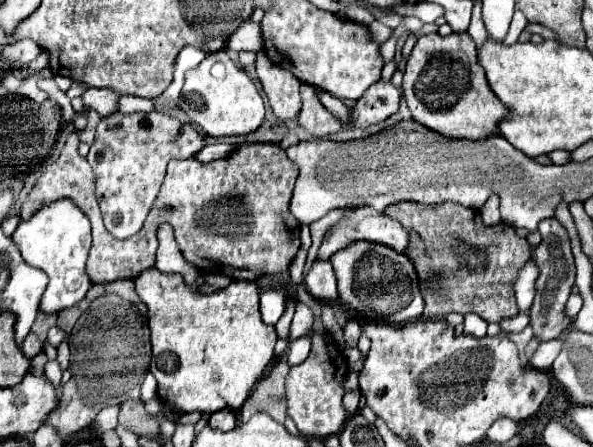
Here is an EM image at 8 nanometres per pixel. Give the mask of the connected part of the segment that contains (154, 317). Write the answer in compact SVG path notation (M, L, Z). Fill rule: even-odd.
M154 267L152 269L146 269L144 273L140 273L136 277L136 293L142 299L142 303L146 303L146 307L148 307L148 327L150 327L150 333L152 333L152 365L150 365L150 373L158 381L158 397L160 397L160 401L164 405L178 407L184 413L190 413L190 411L214 413L214 411L222 411L224 407L232 407L236 411L236 409L242 407L242 403L250 395L254 383L262 377L262 373L266 371L268 363L272 361L272 351L274 351L274 345L276 345L276 339L278 339L274 327L272 325L266 325L260 319L260 311L258 311L258 299L260 299L258 295L260 295L260 289L256 289L256 287L258 285L252 283L252 281L232 281L226 289L220 289L220 291L214 291L214 293L200 293L196 287L186 285L186 281L184 281L182 275L164 275L158 269L154 269Z

